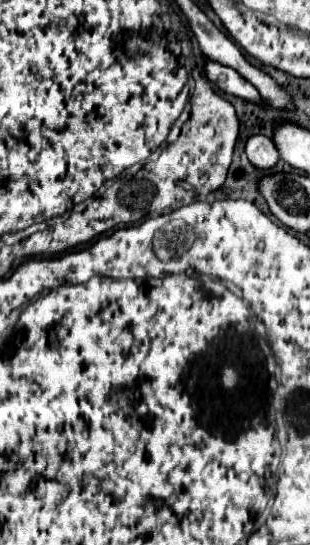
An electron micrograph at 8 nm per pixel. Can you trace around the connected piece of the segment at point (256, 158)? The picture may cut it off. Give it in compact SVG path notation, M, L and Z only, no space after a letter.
M255 134L255 136L251 136L247 140L245 154L251 160L251 164L261 168L261 170L273 168L277 164L277 160L279 160L279 154L277 154L277 148L275 148L273 140L263 136L263 134Z

